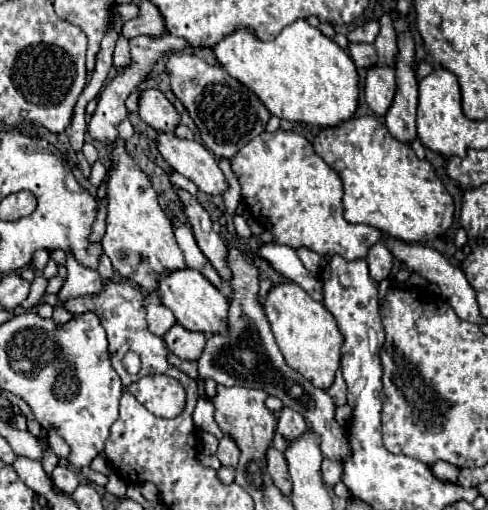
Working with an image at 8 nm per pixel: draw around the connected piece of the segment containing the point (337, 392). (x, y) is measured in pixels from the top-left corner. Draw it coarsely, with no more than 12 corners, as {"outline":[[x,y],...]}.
{"outline":[[340,371],[328,387],[328,395],[336,405],[346,403],[346,383]]}

